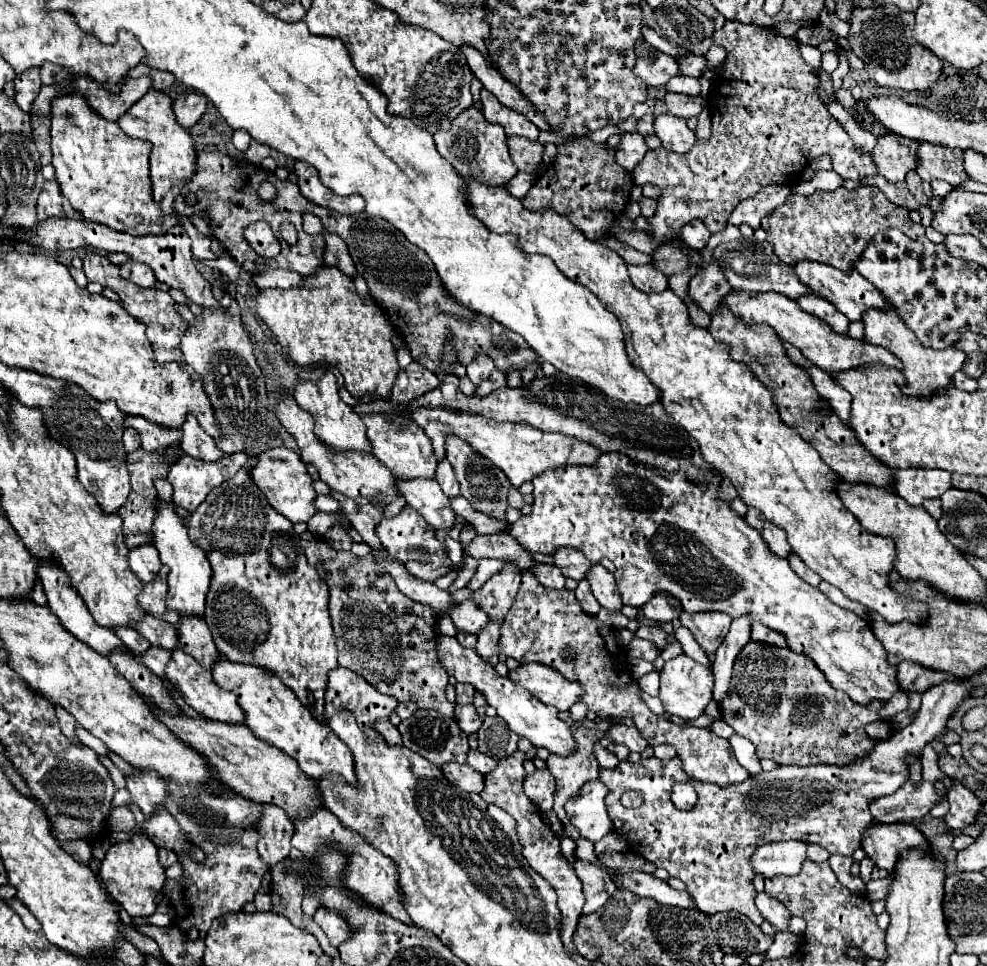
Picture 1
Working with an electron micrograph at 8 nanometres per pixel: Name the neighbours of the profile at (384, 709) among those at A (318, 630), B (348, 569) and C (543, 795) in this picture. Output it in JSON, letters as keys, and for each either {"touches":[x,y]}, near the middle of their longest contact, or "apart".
{"A":{"touches":[326,688]},"B":{"touches":[369,682]},"C":"apart"}

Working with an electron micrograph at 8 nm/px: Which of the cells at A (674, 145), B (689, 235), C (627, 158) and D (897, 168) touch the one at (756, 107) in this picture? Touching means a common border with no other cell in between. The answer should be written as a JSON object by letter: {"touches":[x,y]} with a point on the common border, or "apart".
{"A":{"touches":[678,152]},"B":{"touches":[701,222]},"C":{"touches":[640,160]},"D":{"touches":[873,162]}}

